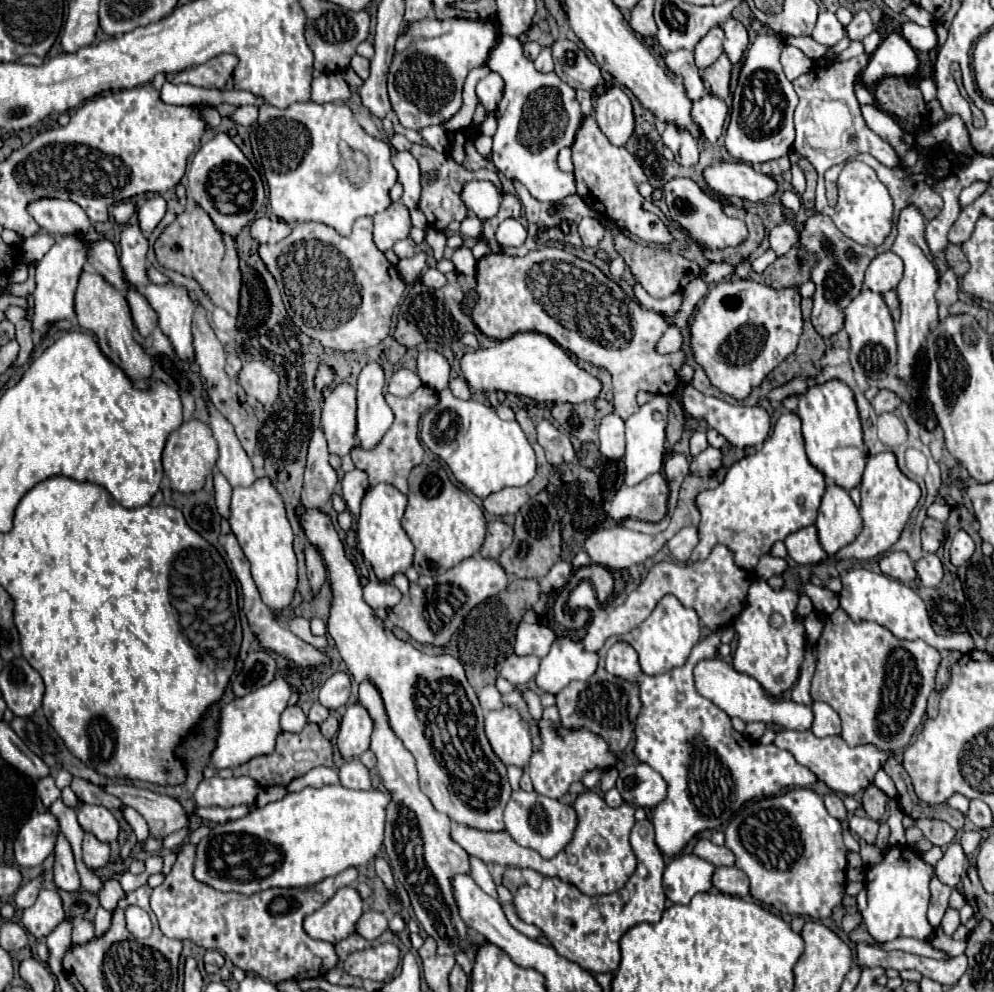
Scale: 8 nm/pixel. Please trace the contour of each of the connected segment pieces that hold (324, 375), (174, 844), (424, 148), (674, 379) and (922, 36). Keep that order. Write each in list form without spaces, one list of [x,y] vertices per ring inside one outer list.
[[[320,363],[320,365],[318,365],[316,379],[314,379],[314,383],[316,383],[316,389],[320,389],[320,391],[328,389],[328,387],[334,383],[334,379],[336,379],[336,373],[334,373],[334,369],[332,369],[332,367],[328,367],[326,363]]]
[[[186,825],[186,827],[182,827],[180,831],[174,831],[172,835],[168,835],[168,837],[164,839],[164,847],[166,847],[166,849],[176,851],[176,849],[182,845],[182,841],[188,837],[188,833],[190,833],[190,827],[188,827],[188,825]]]
[[[412,145],[410,153],[416,157],[416,161],[420,163],[420,171],[422,171],[422,197],[420,197],[418,209],[426,215],[428,225],[434,229],[444,231],[450,225],[450,221],[462,221],[466,217],[466,205],[460,199],[462,183],[470,179],[490,179],[492,183],[498,183],[498,189],[502,189],[496,171],[490,171],[490,169],[468,171],[462,165],[458,165],[450,155],[438,153],[430,145]]]
[[[550,245],[530,251],[524,257],[492,253],[478,261],[476,281],[478,301],[472,309],[472,319],[484,335],[508,339],[522,331],[538,331],[578,359],[608,369],[614,379],[616,413],[622,419],[628,419],[636,411],[638,391],[654,395],[670,395],[676,391],[680,385],[678,369],[686,363],[686,353],[660,355],[656,353],[656,343],[668,327],[684,329],[708,291],[708,285],[700,277],[690,281],[682,289],[680,311],[674,317],[666,317],[638,305],[596,265]]]
[[[908,21],[902,27],[902,35],[916,51],[922,51],[922,53],[930,53],[932,49],[938,47],[938,37],[936,37],[934,27],[920,27],[920,25]]]

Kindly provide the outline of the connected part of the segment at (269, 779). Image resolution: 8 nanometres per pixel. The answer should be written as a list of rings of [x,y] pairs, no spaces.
[[[308,722],[302,733],[282,731],[276,739],[275,751],[272,755],[250,759],[242,767],[234,769],[234,775],[236,777],[248,775],[262,787],[274,787],[274,785],[288,785],[292,779],[302,777],[304,773],[308,773],[310,769],[318,765],[334,767],[334,749],[332,749],[332,743],[318,731],[318,725]]]

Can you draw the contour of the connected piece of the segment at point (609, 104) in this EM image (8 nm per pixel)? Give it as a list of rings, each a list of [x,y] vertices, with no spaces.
[[[612,87],[594,101],[594,119],[612,145],[622,147],[634,133],[634,111],[622,87]]]

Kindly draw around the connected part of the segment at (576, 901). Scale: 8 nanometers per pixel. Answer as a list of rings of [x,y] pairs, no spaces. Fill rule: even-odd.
[[[648,819],[636,821],[630,833],[630,843],[638,859],[638,869],[628,883],[610,895],[584,895],[572,883],[558,877],[544,877],[538,889],[520,885],[514,893],[516,915],[544,931],[558,955],[580,965],[588,973],[614,973],[620,965],[620,937],[638,923],[658,923],[664,911],[664,857],[654,843],[654,827]]]

